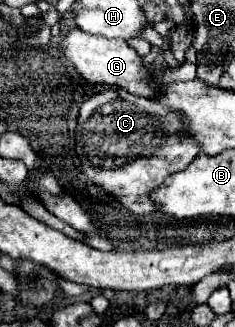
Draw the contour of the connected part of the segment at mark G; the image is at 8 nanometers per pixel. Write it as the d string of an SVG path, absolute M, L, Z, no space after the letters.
M70 29L68 33L62 35L62 43L60 43L60 51L66 55L66 59L74 65L76 73L82 77L84 83L88 83L90 87L122 87L130 93L136 95L152 95L158 93L158 83L154 79L150 79L150 69L146 71L140 65L140 57L136 55L136 51L124 41L124 39L108 39L108 37L100 37L100 35L88 35L80 29Z

